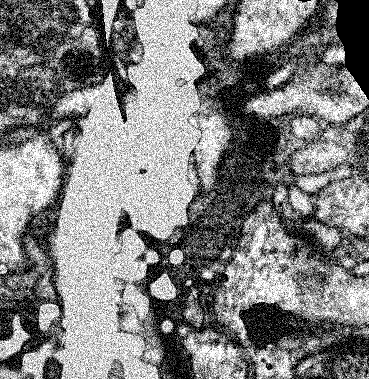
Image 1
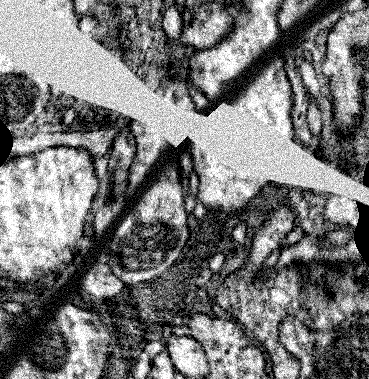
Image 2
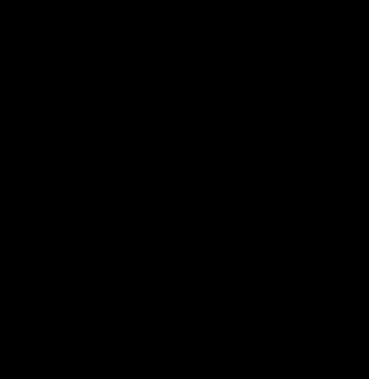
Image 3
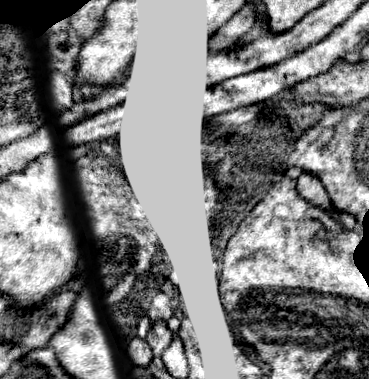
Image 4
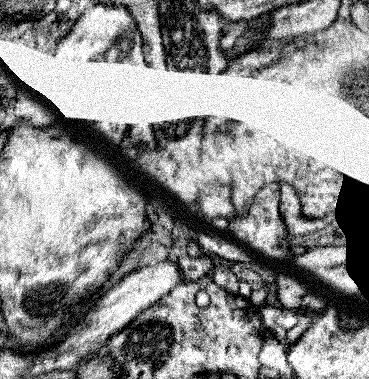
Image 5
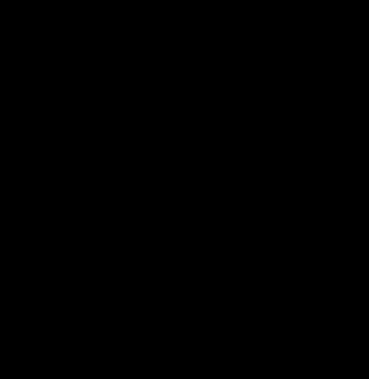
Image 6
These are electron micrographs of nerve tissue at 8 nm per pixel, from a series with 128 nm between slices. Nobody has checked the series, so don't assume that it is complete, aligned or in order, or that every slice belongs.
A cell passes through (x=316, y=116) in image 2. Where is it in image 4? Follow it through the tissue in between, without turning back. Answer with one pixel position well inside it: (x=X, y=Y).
(x=309, y=188)

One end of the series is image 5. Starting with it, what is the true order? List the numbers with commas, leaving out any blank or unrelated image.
5, 4, 1, 2

